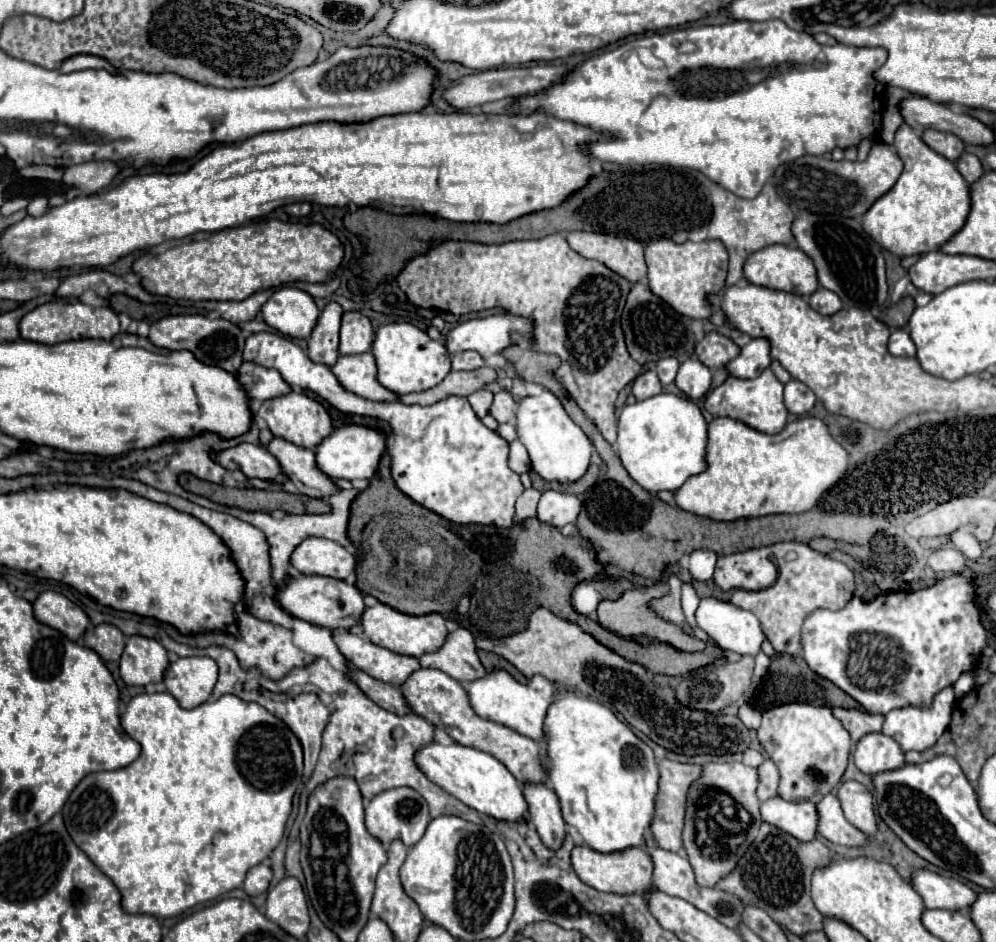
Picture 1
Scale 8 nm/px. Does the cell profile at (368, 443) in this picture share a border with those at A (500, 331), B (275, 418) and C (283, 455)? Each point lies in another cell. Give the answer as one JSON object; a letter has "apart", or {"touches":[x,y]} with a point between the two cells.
{"A":"apart","B":{"touches":[327,436]},"C":{"touches":[321,469]}}

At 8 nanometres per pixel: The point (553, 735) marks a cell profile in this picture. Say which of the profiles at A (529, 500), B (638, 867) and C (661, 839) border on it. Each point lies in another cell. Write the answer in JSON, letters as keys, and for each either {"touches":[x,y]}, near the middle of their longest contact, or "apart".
{"A":"apart","B":{"touches":[610,852]},"C":{"touches":[657,794]}}

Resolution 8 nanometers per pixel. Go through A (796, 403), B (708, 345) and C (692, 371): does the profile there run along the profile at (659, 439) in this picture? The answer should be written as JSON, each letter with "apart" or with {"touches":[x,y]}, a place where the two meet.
{"A":"apart","B":"apart","C":{"touches":[688,397]}}

